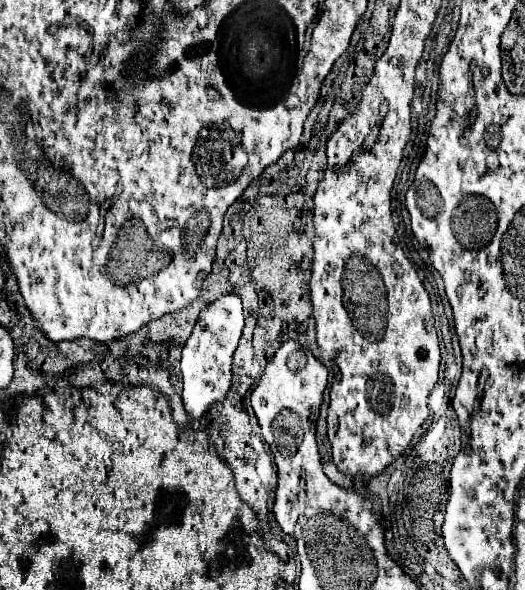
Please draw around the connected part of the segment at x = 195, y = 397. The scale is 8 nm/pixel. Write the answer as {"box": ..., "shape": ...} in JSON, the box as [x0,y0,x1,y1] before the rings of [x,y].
{"box":[180,294,243,420],"shape":[[[227,294],[201,310],[193,334],[183,347],[180,360],[181,376],[183,376],[181,398],[185,412],[191,420],[207,416],[215,404],[225,400],[233,380],[231,372],[233,352],[241,338],[241,330],[243,330],[243,304],[239,296]]]}

